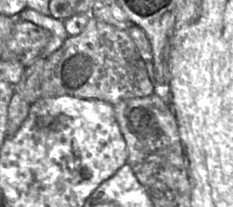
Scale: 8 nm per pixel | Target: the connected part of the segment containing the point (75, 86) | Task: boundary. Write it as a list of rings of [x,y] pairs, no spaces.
[[[90,16],[87,25],[76,36],[68,36],[62,46],[47,57],[41,81],[41,97],[64,95],[84,99],[98,99],[115,105],[123,100],[146,97],[155,93],[145,62],[126,30],[119,29],[98,18]]]

